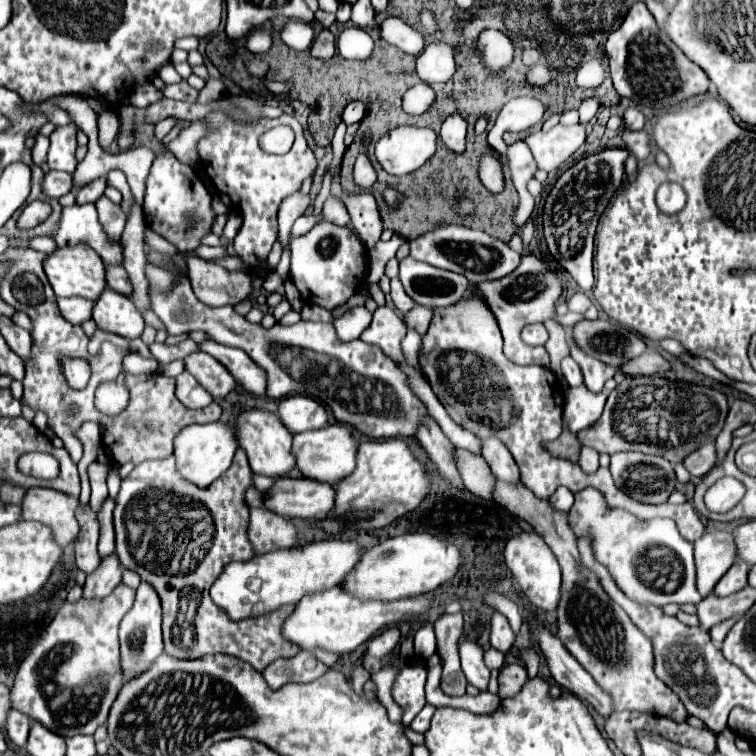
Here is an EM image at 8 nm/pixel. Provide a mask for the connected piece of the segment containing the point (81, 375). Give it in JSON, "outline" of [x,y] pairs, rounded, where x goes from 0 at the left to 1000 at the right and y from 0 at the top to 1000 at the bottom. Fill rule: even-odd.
{"outline":[[[86,474],[83,484],[89,487],[89,497],[102,497],[102,513],[112,513],[112,508],[118,505],[118,497],[120,497],[118,481],[112,476]]]}

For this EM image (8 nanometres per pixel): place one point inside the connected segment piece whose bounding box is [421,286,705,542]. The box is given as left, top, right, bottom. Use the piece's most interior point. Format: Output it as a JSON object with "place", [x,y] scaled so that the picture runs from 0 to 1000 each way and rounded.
{"place":[611,471]}

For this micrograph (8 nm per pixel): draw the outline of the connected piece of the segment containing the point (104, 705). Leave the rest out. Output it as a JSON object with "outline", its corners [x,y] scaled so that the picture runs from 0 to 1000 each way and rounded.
{"outline":[[[160,770],[139,794],[104,791],[99,799],[86,796],[28,876],[15,907],[15,934],[83,976],[126,971],[139,958],[144,937],[165,899],[160,894],[155,833],[176,791],[179,778]]]}

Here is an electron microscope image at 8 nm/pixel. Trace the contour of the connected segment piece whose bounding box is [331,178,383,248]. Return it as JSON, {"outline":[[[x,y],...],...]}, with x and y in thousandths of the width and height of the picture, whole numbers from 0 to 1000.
{"outline":[[[443,235],[438,257],[446,259],[446,262],[451,262],[456,267],[470,307],[475,310],[475,315],[483,320],[485,328],[493,328],[493,323],[501,317],[504,304],[507,304],[504,302],[504,288],[501,288],[501,280],[499,280],[499,270],[496,270],[493,259],[491,257],[456,259],[451,254],[448,235]]]}

